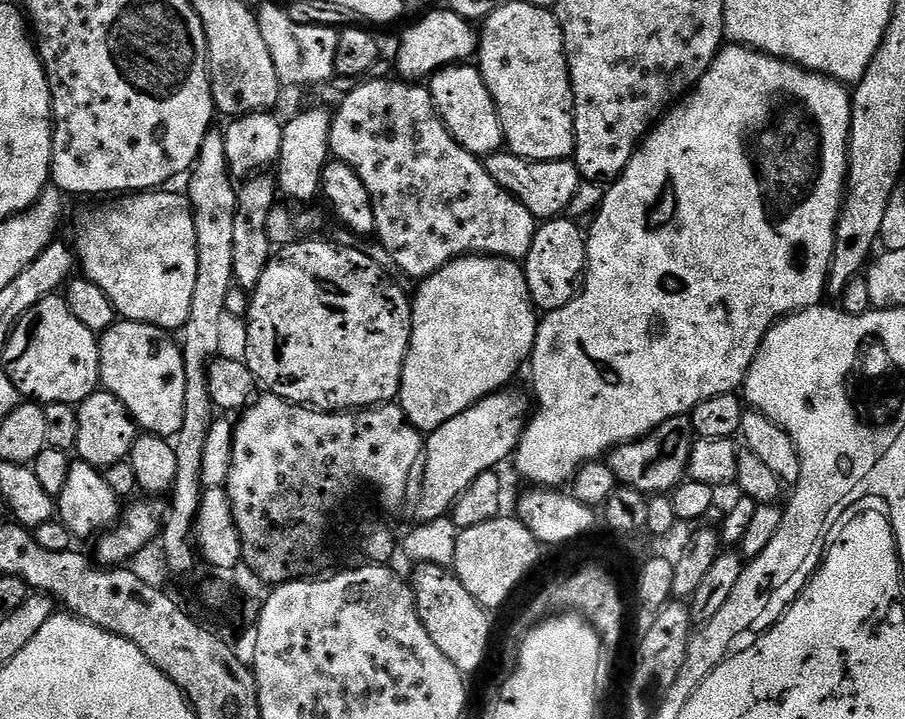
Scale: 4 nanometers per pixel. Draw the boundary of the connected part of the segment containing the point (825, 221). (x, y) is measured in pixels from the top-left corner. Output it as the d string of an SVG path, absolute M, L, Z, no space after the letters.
M729 43L721 47L687 99L675 110L669 111L644 137L620 173L619 180L605 191L609 192L596 212L596 221L586 232L588 266L582 291L569 304L547 313L537 323L530 369L532 392L540 403L540 409L527 417L514 453L516 472L522 479L529 480L532 483L529 485L540 490L563 489L564 483L575 477L581 464L599 461L620 444L641 440L670 418L689 415L699 404L706 402L706 398L736 392L743 385L744 375L750 370L765 334L777 320L793 312L815 308L823 301L820 299L825 299L828 271L834 254L836 223L840 207L844 205L844 186L848 183L851 121L852 98L841 81L831 80L821 72L810 72L791 60L780 60L767 52L745 48L743 44Z

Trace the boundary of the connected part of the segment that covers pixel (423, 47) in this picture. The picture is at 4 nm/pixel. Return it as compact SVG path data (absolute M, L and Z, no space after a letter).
M447 10L426 13L417 24L405 30L400 40L400 49L396 52L399 79L405 82L424 82L440 68L471 61L478 52L478 36L474 28L472 32L472 28L469 21Z

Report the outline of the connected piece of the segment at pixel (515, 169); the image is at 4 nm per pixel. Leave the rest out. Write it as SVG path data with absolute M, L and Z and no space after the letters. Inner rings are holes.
M501 150L483 157L482 163L490 178L494 178L494 182L498 182L498 186L502 186L502 190L509 192L515 200L522 202L522 206L526 206L526 210L530 210L530 214L540 222L563 217L576 191L582 187L580 171L571 159L523 160L521 156Z

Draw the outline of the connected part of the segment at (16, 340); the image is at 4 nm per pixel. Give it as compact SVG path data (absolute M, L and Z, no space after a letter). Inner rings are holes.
M53 294L42 298L30 310L22 314L22 318L14 326L10 338L6 342L6 350L2 353L2 371L10 374L14 386L18 386L21 397L32 402L46 404L70 404L79 406L83 400L90 398L101 387L100 383L100 341L97 333L86 330L74 314L70 314L70 306L66 306L63 295Z

